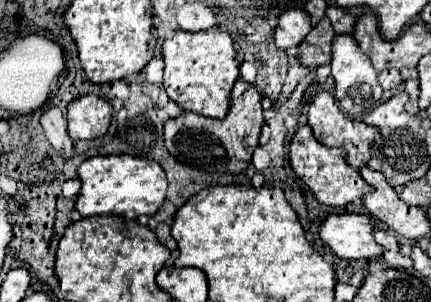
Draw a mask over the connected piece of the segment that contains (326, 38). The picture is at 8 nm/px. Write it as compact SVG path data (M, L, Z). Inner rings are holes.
M324 17L310 33L308 39L298 47L300 63L308 69L318 69L320 65L330 65L332 59L332 41L336 33L332 31L330 19Z

